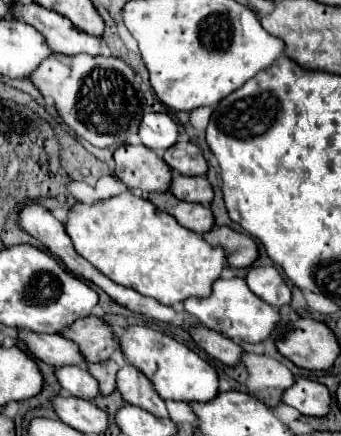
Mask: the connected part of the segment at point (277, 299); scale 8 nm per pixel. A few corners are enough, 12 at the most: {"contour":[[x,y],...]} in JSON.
{"contour":[[274,265],[250,269],[246,283],[274,307],[290,303],[290,289]]}

